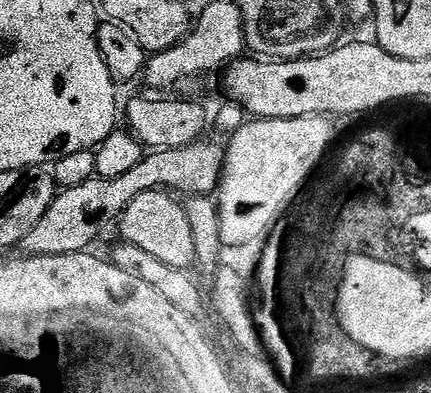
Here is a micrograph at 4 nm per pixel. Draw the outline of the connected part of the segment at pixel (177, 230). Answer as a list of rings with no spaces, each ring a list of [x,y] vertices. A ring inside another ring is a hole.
[[[164,189],[147,191],[134,197],[134,201],[130,201],[128,208],[120,214],[118,228],[124,234],[121,235],[123,242],[138,245],[138,249],[146,249],[146,253],[158,257],[158,261],[166,265],[188,269],[196,261],[194,238],[183,206],[171,198],[175,199]]]

